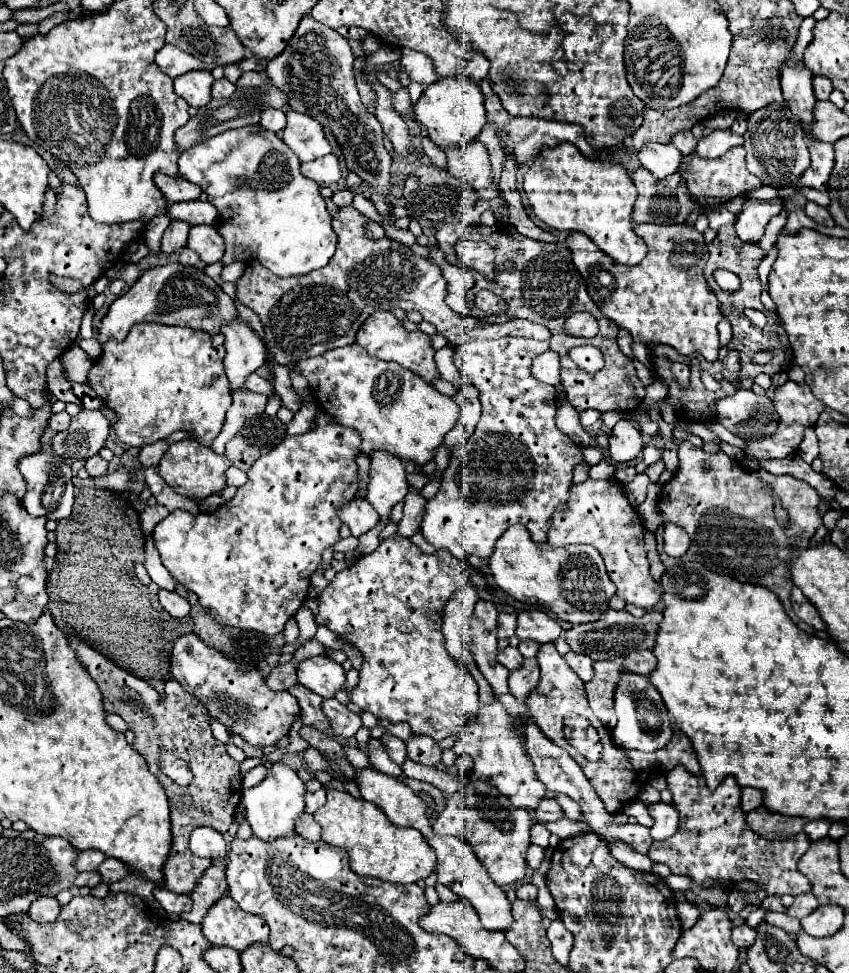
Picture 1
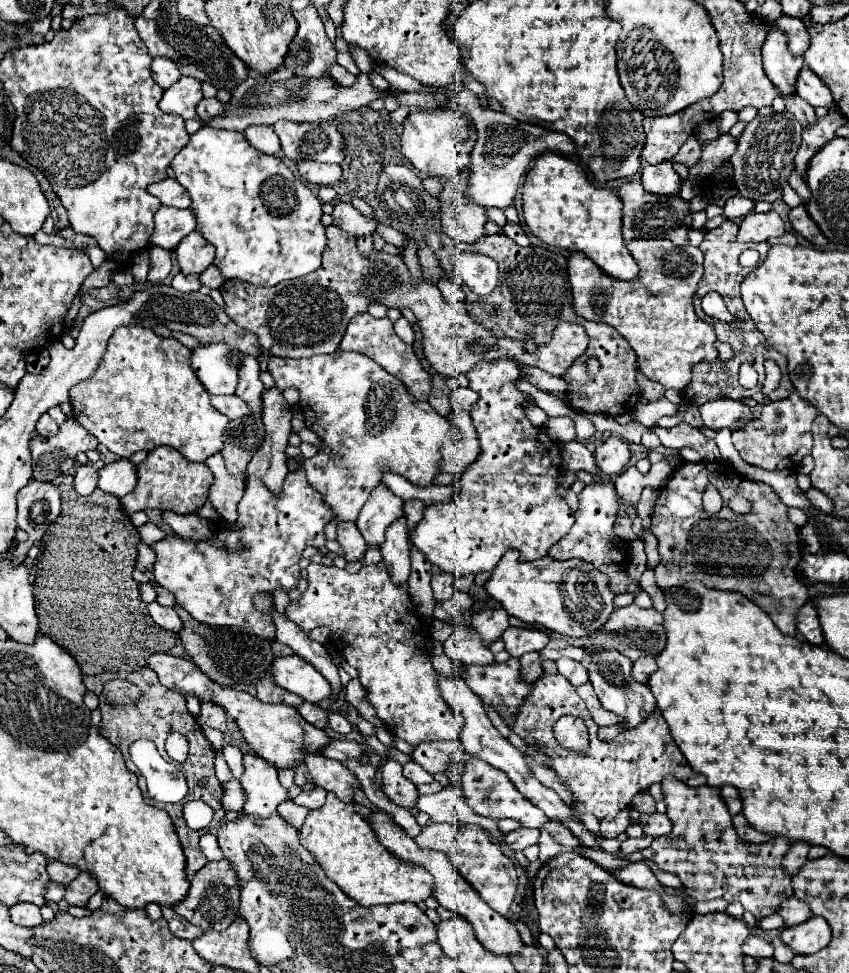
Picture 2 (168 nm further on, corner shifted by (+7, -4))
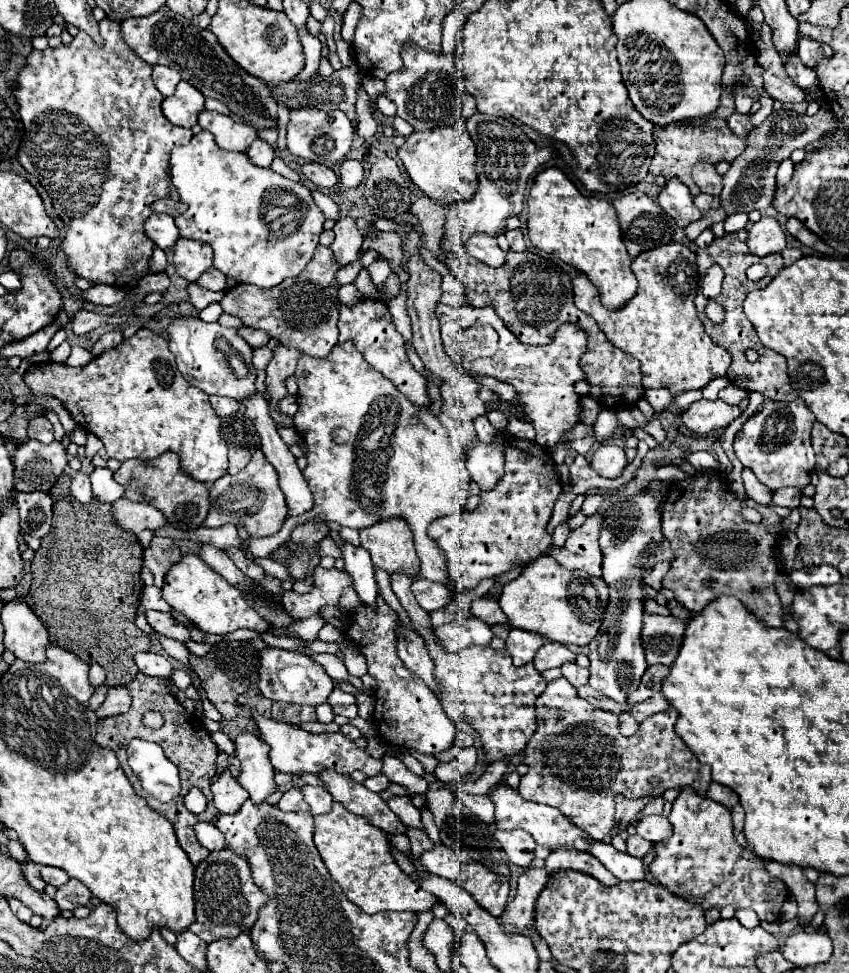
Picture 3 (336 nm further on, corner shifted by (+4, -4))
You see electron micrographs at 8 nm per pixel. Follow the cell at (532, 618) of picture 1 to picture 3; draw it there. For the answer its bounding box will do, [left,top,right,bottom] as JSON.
[506,630,544,666]

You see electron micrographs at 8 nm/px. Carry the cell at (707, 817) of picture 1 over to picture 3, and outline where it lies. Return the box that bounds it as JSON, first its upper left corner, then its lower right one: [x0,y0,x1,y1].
[648,788,788,922]

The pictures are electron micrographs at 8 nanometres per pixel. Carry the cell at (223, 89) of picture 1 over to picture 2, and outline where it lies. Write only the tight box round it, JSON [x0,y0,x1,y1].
[197,96,223,120]

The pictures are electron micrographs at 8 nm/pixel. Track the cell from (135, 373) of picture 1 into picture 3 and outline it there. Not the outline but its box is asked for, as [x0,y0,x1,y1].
[24,328,228,484]

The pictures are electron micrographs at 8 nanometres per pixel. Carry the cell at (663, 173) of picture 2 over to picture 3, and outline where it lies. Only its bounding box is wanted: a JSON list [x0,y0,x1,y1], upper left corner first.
[658,178,702,228]

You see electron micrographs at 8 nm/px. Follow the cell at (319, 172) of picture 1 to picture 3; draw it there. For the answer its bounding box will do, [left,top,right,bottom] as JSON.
[302,162,338,188]

